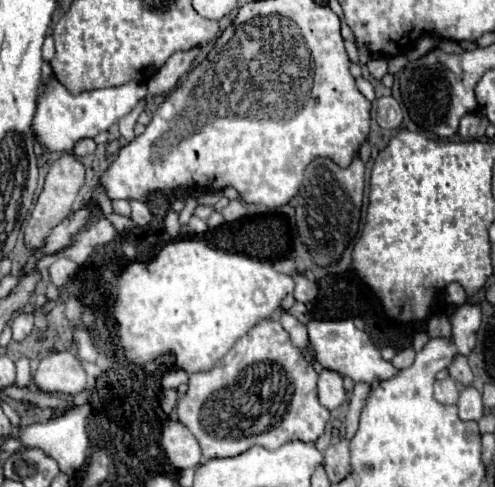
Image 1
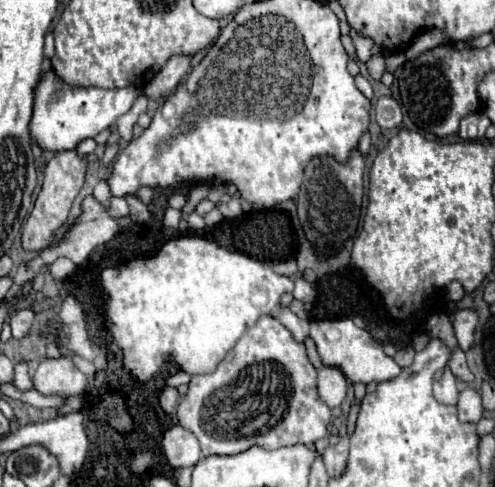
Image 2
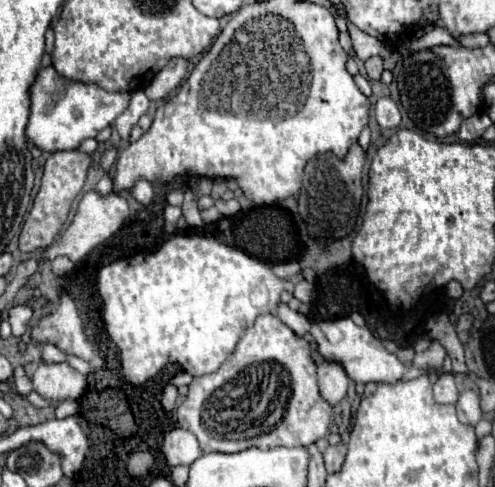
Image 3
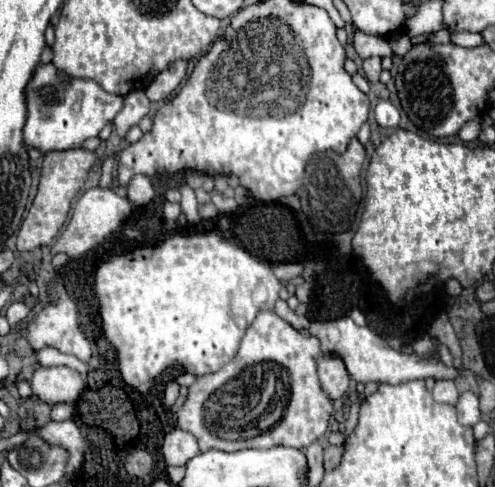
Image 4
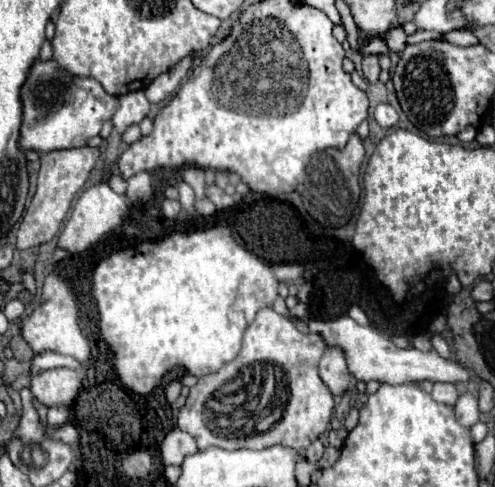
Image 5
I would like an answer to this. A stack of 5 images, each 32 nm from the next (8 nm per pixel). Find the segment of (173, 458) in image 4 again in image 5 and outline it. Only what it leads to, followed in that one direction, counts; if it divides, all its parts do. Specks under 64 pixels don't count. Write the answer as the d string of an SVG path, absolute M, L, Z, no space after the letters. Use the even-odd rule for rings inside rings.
M174 428L172 432L168 432L168 436L164 438L162 446L160 446L160 454L162 454L162 462L164 464L174 464L180 466L184 456L194 454L198 450L196 442L192 436L188 436L186 432L182 432L180 428Z

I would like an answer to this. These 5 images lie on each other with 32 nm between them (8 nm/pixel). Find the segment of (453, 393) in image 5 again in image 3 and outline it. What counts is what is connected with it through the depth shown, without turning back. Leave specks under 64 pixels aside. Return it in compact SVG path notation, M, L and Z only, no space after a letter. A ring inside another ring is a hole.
M440 376L434 384L434 400L440 404L456 404L458 388L454 384L454 376Z

